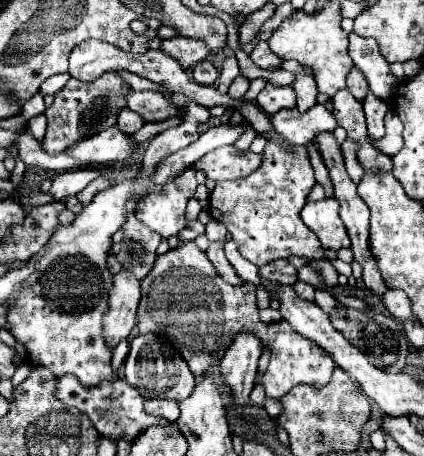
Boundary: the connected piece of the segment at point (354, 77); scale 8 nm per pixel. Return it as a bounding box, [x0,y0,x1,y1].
[347,66,367,100]

